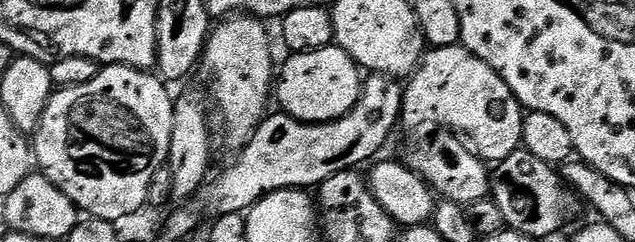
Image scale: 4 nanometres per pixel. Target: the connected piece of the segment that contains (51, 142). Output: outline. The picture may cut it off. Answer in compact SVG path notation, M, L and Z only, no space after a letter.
M104 66L97 69L94 80L77 86L65 86L57 89L52 98L46 104L46 112L42 116L40 126L34 132L34 162L38 165L39 173L44 174L50 184L54 184L76 206L77 211L85 215L101 218L107 222L119 223L120 218L128 218L136 214L140 209L145 209L148 200L148 189L150 180L154 180L154 172L158 172L160 166L168 161L170 152L170 132L174 124L174 98L168 95L169 87L155 73L146 70L135 70L133 66Z

